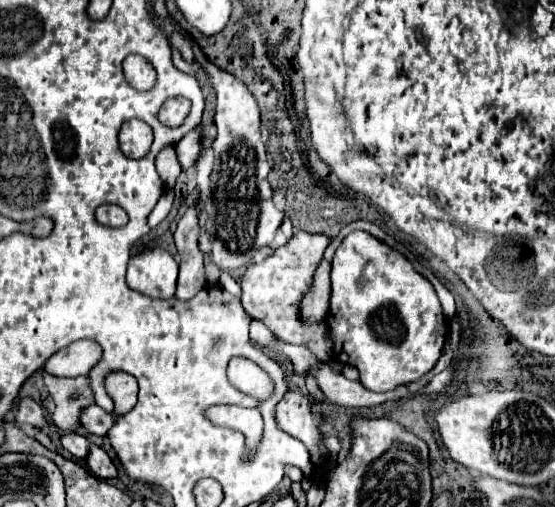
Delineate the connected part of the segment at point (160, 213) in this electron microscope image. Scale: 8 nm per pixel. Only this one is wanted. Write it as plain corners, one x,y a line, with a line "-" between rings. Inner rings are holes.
167,189
163,195
161,195
161,199
159,199
159,203
155,205
155,209
151,211
149,217
147,219
148,225
151,229
154,229
169,215
169,212
172,208
173,202
175,199
175,194
172,189

